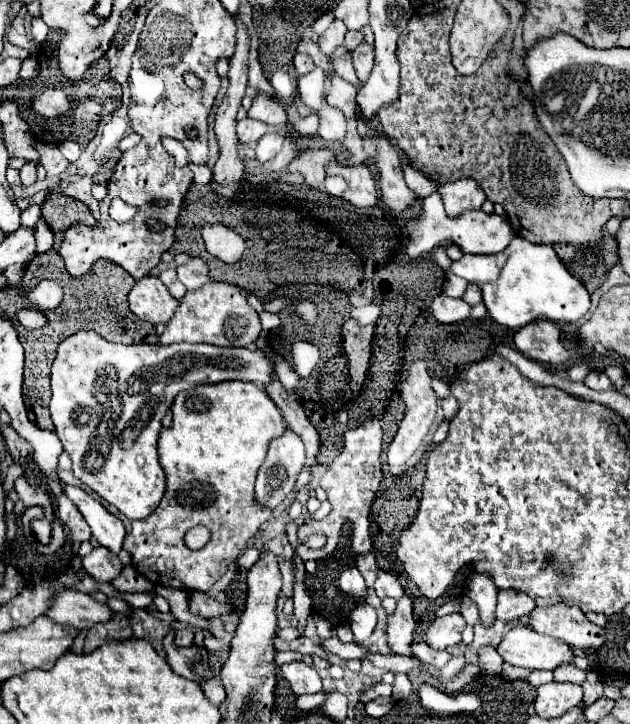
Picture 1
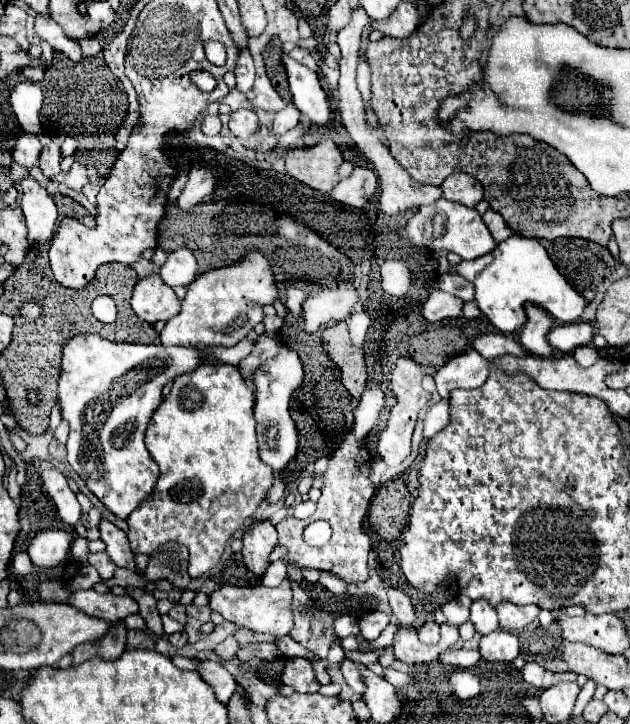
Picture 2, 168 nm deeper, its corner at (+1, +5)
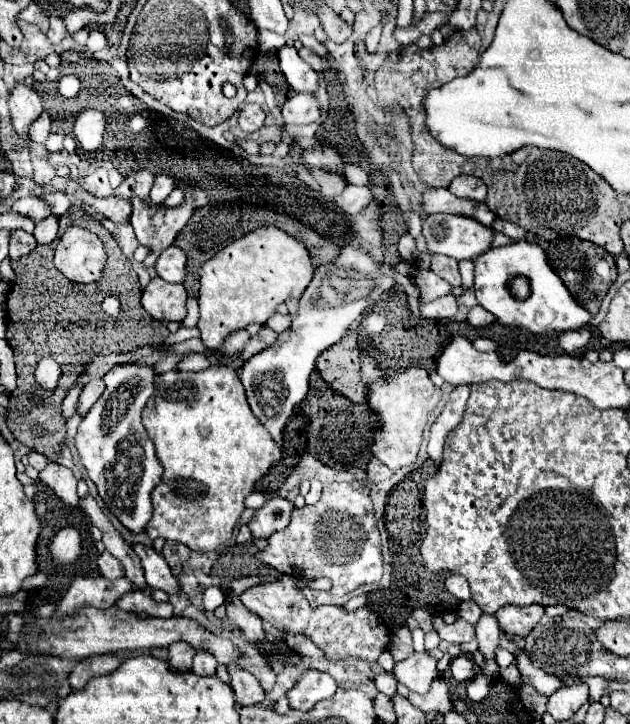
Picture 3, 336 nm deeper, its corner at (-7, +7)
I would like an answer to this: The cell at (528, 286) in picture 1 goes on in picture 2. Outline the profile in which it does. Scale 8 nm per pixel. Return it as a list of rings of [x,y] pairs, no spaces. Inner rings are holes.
[[[512,235],[510,239],[498,243],[498,247],[474,261],[462,261],[458,265],[450,265],[452,273],[468,279],[476,289],[476,303],[480,311],[490,319],[490,323],[502,333],[520,331],[526,323],[524,303],[532,301],[540,305],[554,319],[572,323],[578,321],[586,299],[566,281],[566,277],[556,269],[552,259],[548,257],[542,243],[536,239],[526,239],[520,235]]]

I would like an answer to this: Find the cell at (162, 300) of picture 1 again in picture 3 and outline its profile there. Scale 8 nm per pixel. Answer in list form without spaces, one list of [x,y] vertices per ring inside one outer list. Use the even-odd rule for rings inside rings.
[[[154,277],[142,291],[142,305],[158,321],[182,323],[186,317],[186,289],[180,283]]]

